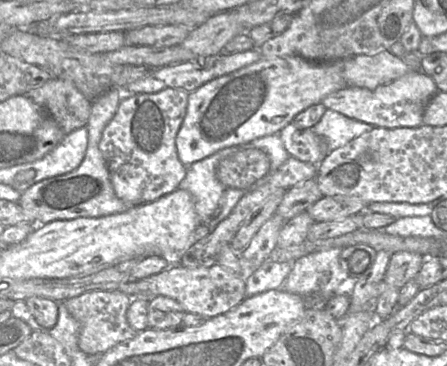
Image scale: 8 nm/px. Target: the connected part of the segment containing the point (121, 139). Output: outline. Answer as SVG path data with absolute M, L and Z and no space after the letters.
M175 88L156 93L124 94L99 142L119 199L136 206L155 201L178 188L187 166L178 158L175 140L186 115L188 96L185 90Z

